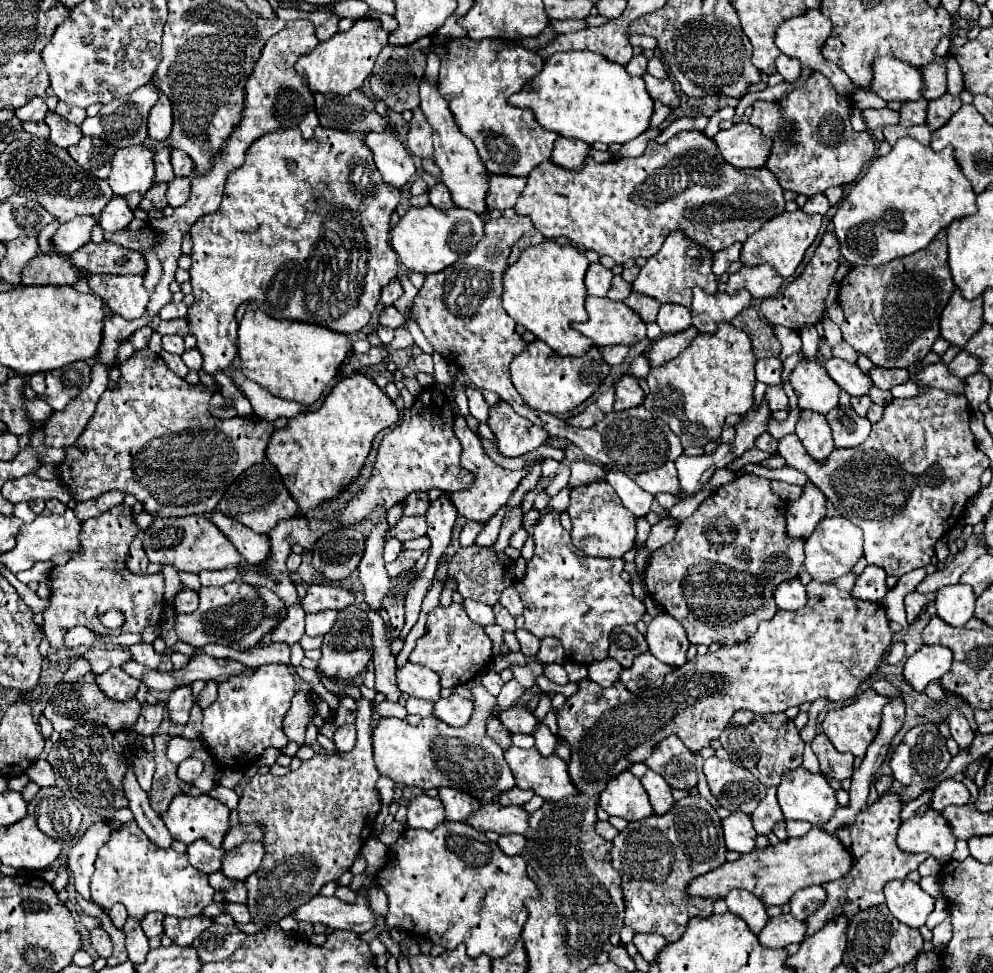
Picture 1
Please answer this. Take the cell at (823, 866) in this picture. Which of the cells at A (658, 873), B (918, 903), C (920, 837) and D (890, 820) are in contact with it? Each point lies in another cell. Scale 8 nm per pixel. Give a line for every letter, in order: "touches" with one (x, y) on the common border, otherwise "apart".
A: touches (698, 876)
B: apart
C: apart
D: touches (850, 860)

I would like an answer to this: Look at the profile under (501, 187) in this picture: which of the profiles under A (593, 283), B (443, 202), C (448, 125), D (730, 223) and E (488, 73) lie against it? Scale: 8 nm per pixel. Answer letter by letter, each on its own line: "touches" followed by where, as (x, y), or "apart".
A: apart
B: apart
C: touches (485, 193)
D: touches (521, 193)
E: touches (508, 175)

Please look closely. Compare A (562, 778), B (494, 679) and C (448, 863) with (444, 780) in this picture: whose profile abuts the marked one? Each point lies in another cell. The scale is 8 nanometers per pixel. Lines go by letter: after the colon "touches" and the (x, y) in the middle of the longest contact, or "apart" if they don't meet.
A: touches (509, 768)
B: touches (486, 690)
C: apart

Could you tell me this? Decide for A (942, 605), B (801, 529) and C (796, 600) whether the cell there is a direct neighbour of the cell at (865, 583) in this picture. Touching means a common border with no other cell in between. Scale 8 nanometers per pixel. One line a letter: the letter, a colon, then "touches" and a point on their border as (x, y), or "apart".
A: apart
B: apart
C: apart

